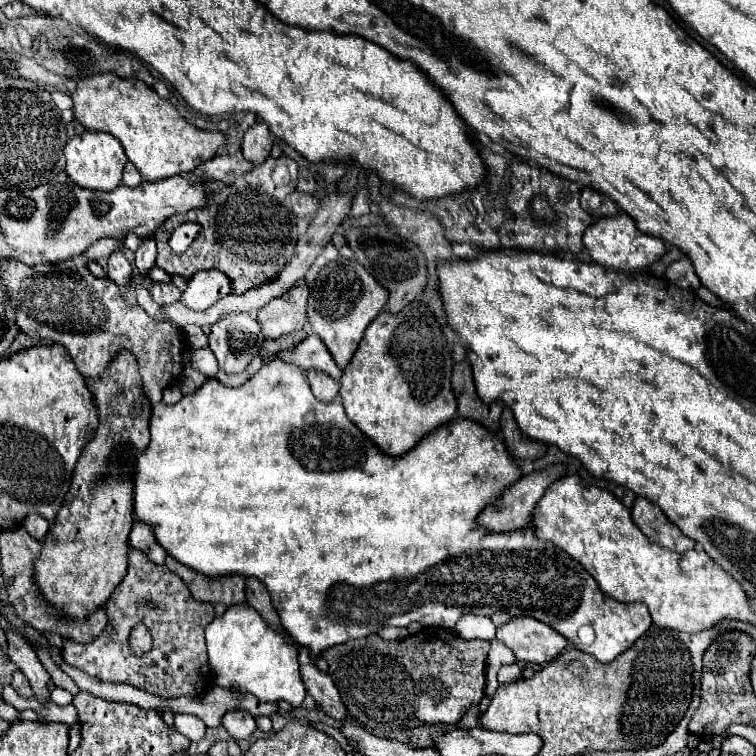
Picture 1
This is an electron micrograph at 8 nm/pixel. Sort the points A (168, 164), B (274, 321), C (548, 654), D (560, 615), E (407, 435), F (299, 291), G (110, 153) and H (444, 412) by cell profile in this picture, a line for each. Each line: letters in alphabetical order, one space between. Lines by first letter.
A
B F
C
D
E H
G

